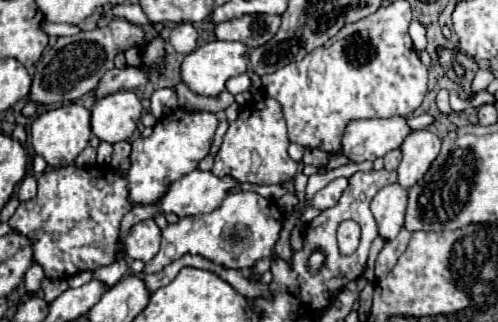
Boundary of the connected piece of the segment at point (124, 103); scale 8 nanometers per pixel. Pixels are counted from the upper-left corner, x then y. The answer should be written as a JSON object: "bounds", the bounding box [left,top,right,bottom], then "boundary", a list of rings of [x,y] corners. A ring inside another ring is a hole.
{"bounds":[90,91,142,141],"boundary":[[[116,91],[98,99],[90,111],[92,133],[100,141],[126,141],[136,131],[142,105],[134,91]]]}

